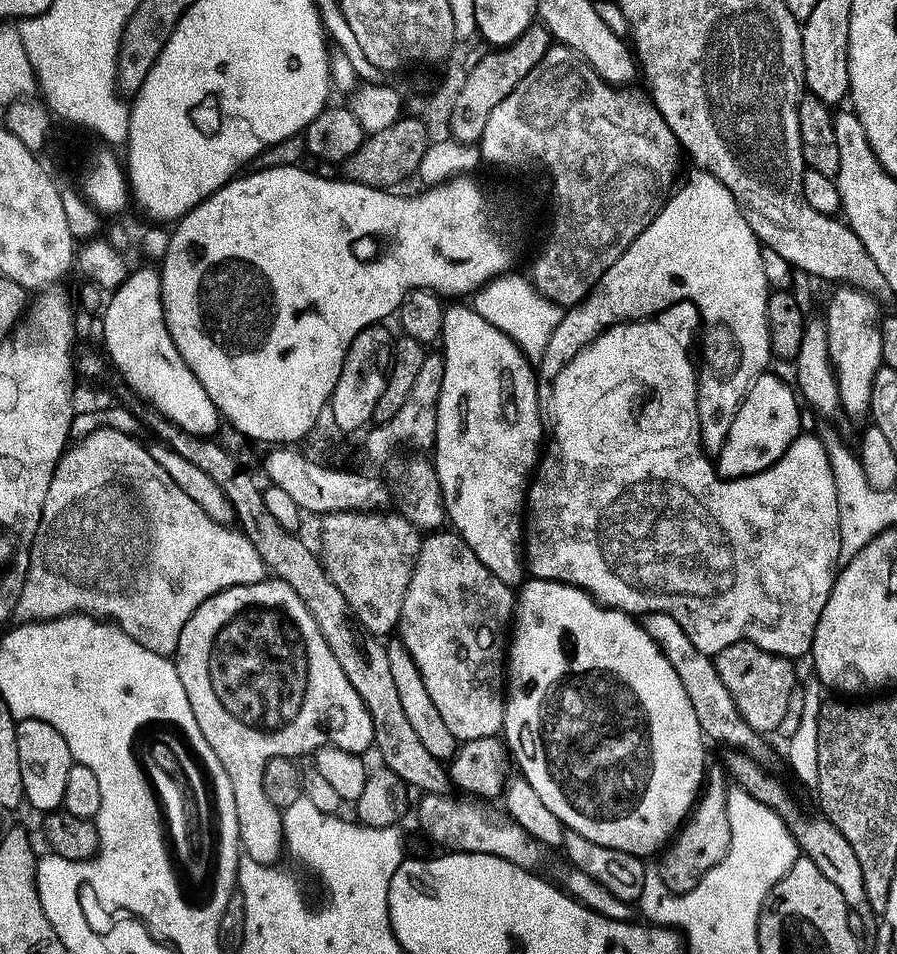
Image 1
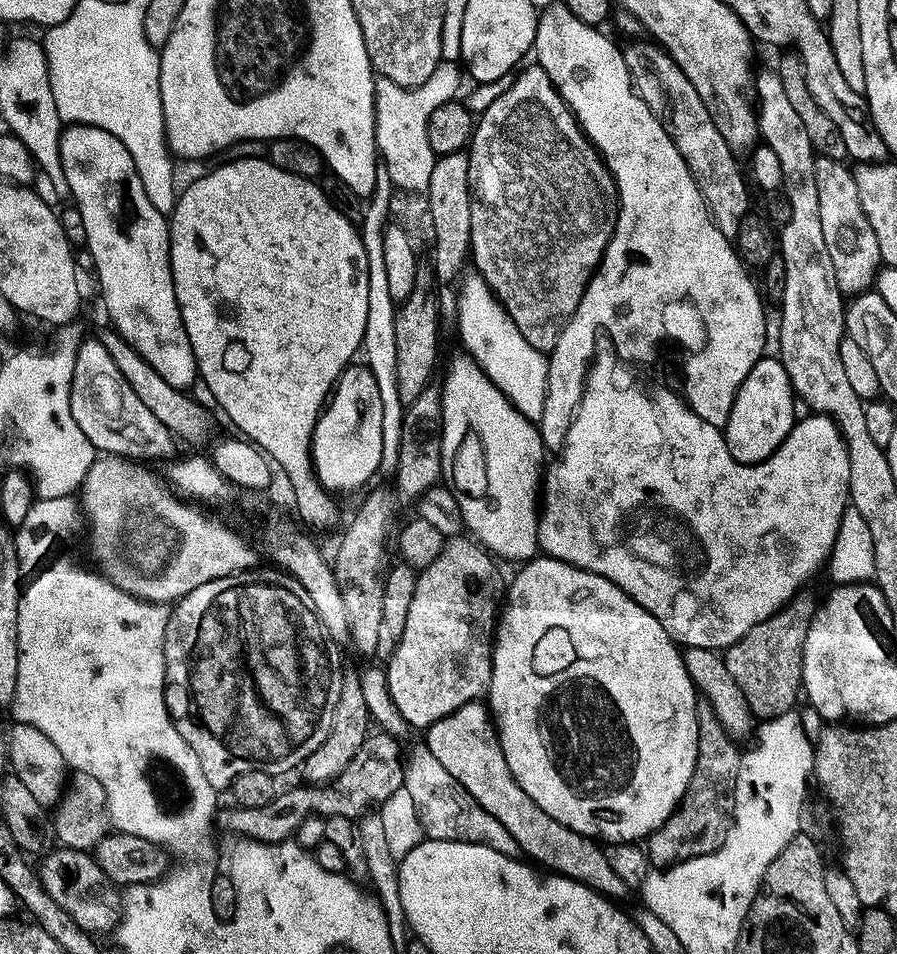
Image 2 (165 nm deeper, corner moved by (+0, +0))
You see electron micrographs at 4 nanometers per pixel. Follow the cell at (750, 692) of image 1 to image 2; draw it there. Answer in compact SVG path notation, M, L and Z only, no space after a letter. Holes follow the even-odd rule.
M801 594L767 624L756 626L733 648L727 649L724 661L738 682L738 690L746 694L746 702L757 721L767 722L791 713L802 700L806 638L810 638L812 619L816 617L818 600Z

